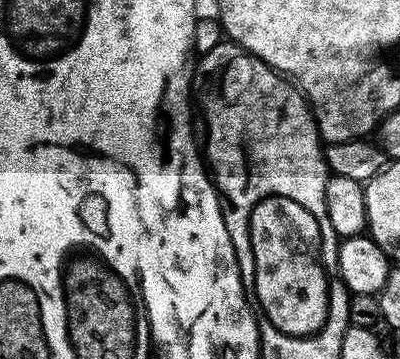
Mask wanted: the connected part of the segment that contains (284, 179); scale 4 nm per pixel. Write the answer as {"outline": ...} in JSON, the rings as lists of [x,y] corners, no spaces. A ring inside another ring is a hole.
{"outline":[[[234,53],[238,54],[227,56],[222,71],[215,76],[206,94],[206,126],[210,129],[210,136],[204,144],[208,166],[223,201],[224,228],[228,228],[242,280],[247,284],[254,280],[249,218],[262,198],[272,196],[291,197],[316,218],[321,249],[330,250],[330,255],[325,255],[325,265],[337,267],[338,256],[334,251],[337,251],[340,239],[328,220],[328,167],[322,131],[318,126],[312,126],[312,119],[316,116],[308,116],[310,110],[304,110],[305,102],[300,102],[300,96],[286,88],[286,82],[280,84],[280,80],[272,80],[278,88],[266,88],[272,86],[268,80],[274,70],[264,60],[254,54]],[[270,108],[276,110],[266,116]],[[278,108],[282,108],[282,114],[278,114]]]}

